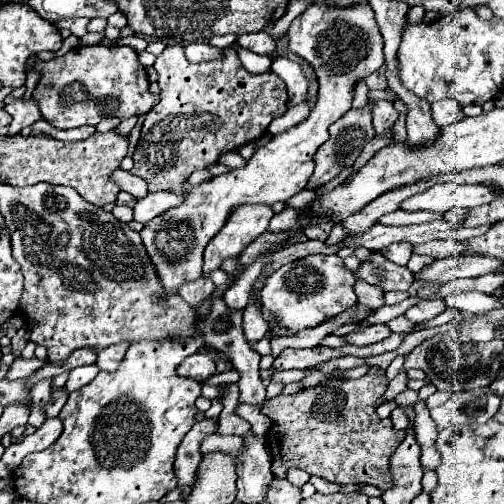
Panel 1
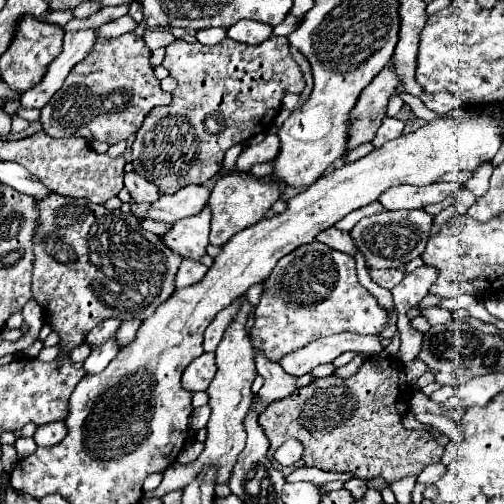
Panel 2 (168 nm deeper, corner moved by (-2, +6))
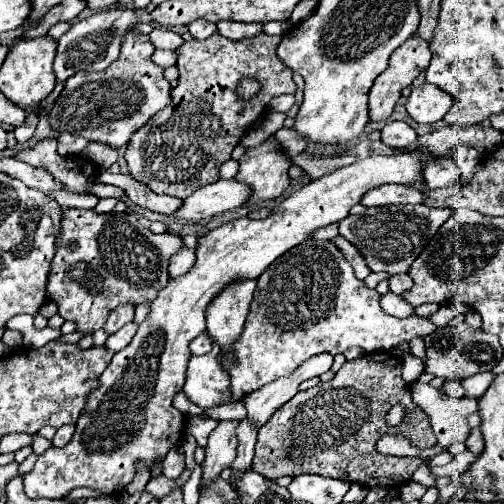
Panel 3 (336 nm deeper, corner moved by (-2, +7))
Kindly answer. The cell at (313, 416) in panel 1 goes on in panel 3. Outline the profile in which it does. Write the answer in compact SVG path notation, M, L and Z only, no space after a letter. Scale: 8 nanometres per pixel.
M375 352L375 354L365 354L357 360L345 362L343 368L337 372L337 376L329 382L321 382L305 392L297 392L293 400L283 404L271 420L259 430L257 434L257 444L255 444L255 458L253 458L253 470L261 472L261 476L275 480L279 476L299 476L299 474L319 474L319 476L329 476L329 478L339 478L347 482L355 480L383 480L383 482L357 482L361 486L381 486L381 488L391 488L391 486L401 486L411 480L413 472L423 464L419 458L387 458L375 450L375 442L383 436L389 434L391 428L385 424L385 416L391 406L395 404L405 404L407 406L407 418L403 428L397 428L397 434L407 436L417 448L431 448L435 446L435 434L429 422L429 416L411 400L411 390L409 384L401 378L401 358L391 354L391 352Z

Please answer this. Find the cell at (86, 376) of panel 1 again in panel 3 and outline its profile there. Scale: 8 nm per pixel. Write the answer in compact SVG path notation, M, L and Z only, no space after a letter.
M129 322L129 324L125 324L119 332L111 334L111 336L107 338L105 348L107 348L107 350L111 350L111 352L119 352L119 350L123 350L123 348L131 342L131 338L135 336L137 328L139 328L139 324L137 324L137 322Z

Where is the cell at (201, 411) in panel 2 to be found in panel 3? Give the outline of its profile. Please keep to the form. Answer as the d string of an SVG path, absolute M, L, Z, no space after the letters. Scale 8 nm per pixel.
M305 240L301 248L293 248L293 252L285 252L281 260L275 260L259 278L257 290L251 302L249 316L245 320L243 332L237 342L229 348L229 356L219 352L219 364L223 364L225 372L230 376L230 389L233 400L241 400L249 392L277 380L289 376L301 362L309 360L309 356L329 352L343 354L351 346L359 346L363 352L387 352L393 346L403 342L411 342L413 338L425 338L435 332L435 324L427 318L419 318L411 314L409 318L393 318L385 314L379 306L379 294L369 290L361 280L355 278L351 264L343 258L343 254L335 248L333 242L323 240Z

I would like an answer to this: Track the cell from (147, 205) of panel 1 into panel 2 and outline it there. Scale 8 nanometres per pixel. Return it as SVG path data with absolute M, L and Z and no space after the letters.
M187 185L173 195L161 195L143 219L173 223L177 219L199 213L209 201L209 189L203 185Z

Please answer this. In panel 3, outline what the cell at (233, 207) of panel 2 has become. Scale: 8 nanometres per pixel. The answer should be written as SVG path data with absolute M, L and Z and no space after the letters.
M271 134L261 146L249 148L241 156L235 180L253 188L253 200L249 200L249 204L261 204L263 200L273 200L287 190L291 182L287 174L289 166L289 154L279 148Z

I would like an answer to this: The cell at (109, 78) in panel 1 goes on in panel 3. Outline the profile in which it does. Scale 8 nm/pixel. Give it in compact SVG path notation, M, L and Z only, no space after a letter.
M135 30L125 34L121 58L103 72L77 72L65 82L61 96L49 112L49 124L59 134L69 132L93 142L103 142L121 148L129 142L131 134L147 124L159 110L169 106L171 86L163 76L163 68L153 64L151 54L155 46L147 34Z

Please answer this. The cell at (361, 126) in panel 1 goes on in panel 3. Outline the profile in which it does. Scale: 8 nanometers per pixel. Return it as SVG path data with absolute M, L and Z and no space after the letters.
M411 36L391 54L387 70L377 76L369 92L371 120L385 120L393 112L395 102L401 98L401 90L409 86L419 76L419 72L429 66L429 60L431 48L419 36Z

